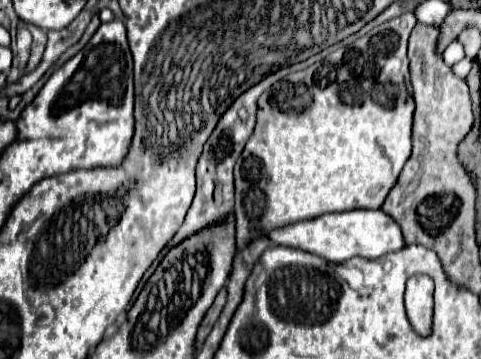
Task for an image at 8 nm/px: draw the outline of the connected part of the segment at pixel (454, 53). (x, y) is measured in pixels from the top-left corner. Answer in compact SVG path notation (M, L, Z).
M455 40L453 41L444 51L443 60L446 64L455 64L461 61L465 56L465 51L463 45Z

